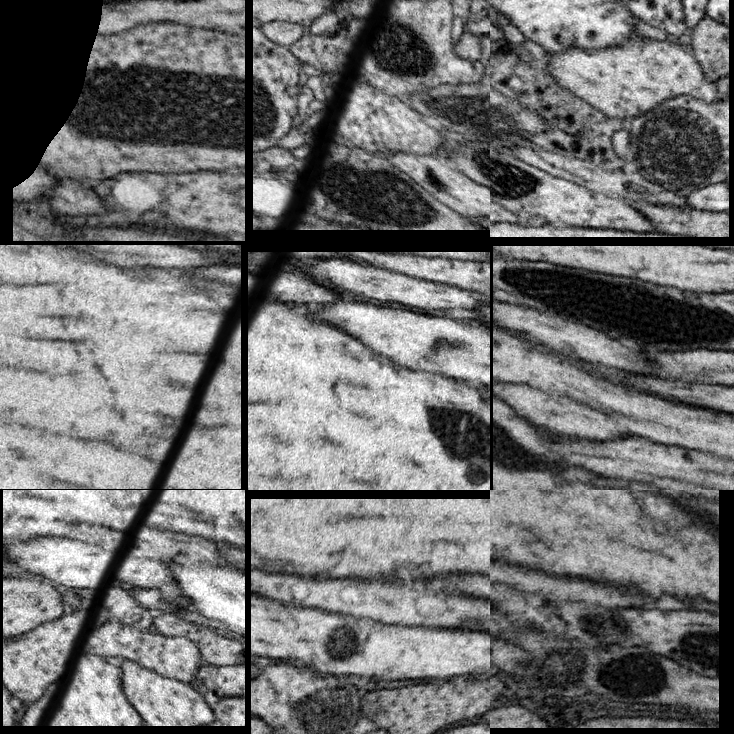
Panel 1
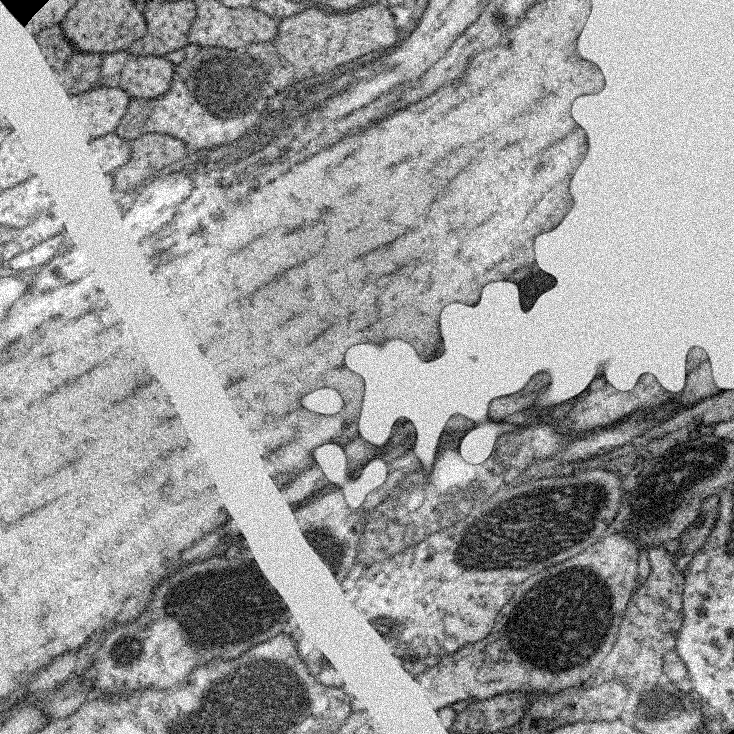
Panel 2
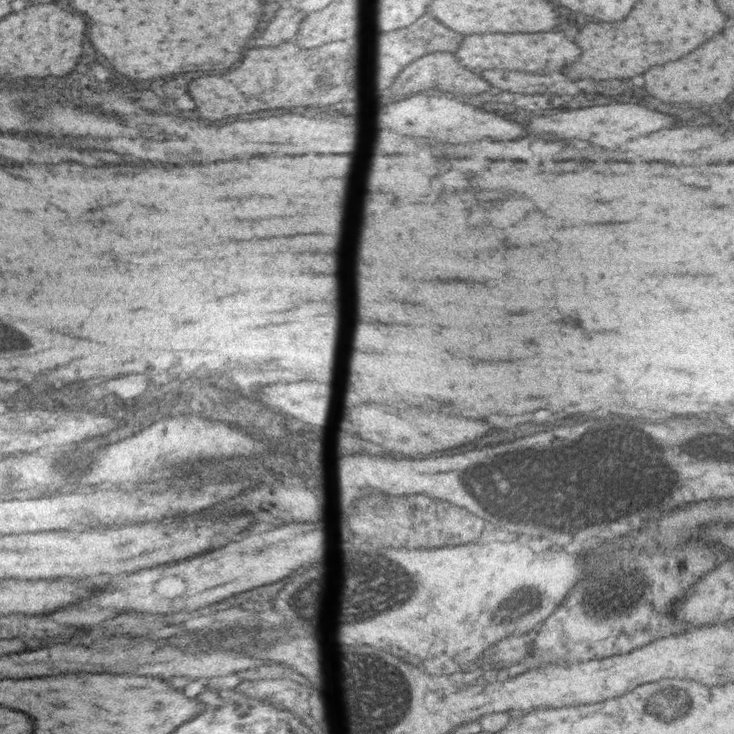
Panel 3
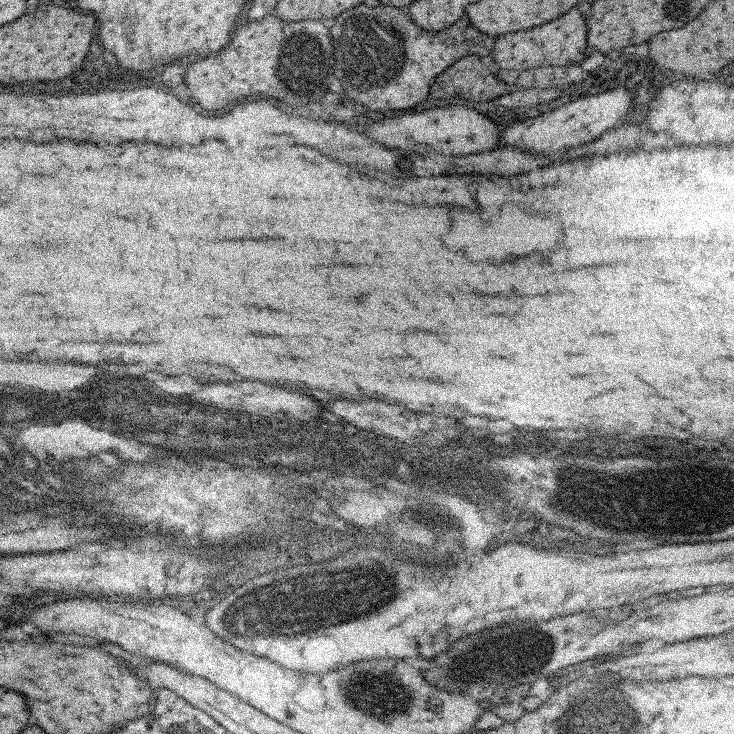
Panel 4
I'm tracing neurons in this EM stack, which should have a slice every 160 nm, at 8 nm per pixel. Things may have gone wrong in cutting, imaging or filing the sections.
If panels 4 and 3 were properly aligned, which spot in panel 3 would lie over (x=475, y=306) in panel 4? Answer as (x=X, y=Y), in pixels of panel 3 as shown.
(x=450, y=284)

